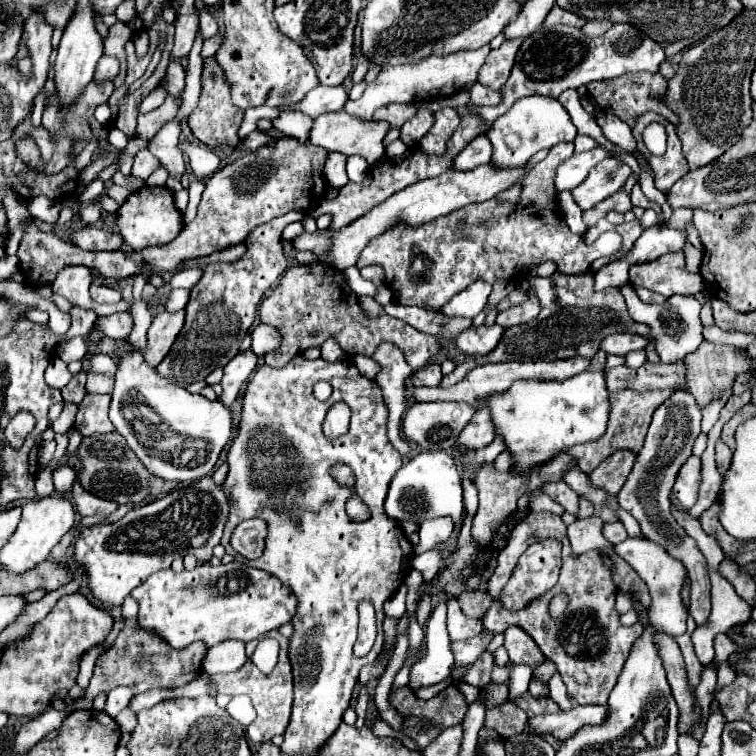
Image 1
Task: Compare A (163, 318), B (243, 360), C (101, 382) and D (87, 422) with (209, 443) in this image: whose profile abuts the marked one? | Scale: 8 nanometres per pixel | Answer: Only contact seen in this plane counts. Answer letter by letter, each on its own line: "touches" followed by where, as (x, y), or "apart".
A: touches (146, 360)
B: touches (222, 403)
C: touches (114, 385)
D: touches (110, 419)

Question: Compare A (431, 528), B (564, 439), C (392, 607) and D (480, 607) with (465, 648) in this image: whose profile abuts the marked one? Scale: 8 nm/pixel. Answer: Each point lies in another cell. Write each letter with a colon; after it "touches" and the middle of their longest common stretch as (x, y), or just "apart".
A: apart
B: apart
C: apart
D: apart

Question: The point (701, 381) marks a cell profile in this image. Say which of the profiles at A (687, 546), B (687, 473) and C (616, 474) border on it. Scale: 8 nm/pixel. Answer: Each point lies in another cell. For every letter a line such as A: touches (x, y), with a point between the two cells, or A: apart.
A: touches (694, 398)
B: apart
C: apart

